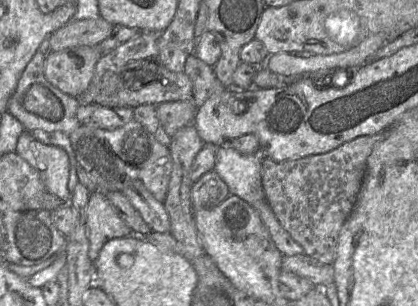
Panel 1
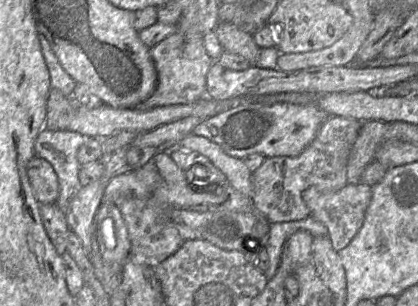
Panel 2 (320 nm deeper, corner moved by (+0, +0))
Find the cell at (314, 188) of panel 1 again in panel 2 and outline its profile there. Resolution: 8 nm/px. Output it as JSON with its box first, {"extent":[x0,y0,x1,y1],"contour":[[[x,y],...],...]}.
{"extent":[302,183,372,251],"contour":[[[348,183],[335,192],[322,192],[311,186],[302,193],[309,215],[321,222],[328,230],[328,237],[336,251],[346,247],[363,224],[366,210],[372,198],[372,186],[363,183]]]}

